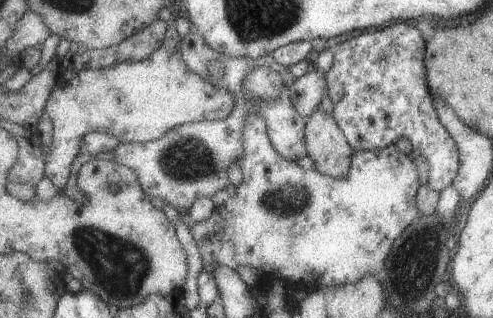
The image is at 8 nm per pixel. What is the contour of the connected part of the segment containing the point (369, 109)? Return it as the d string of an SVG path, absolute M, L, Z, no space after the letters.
M393 22L381 30L359 33L333 46L333 64L325 73L325 82L333 105L333 120L353 151L377 150L391 145L399 138L405 138L411 144L412 150L421 152L429 166L427 186L433 192L439 192L434 212L439 217L439 225L445 228L453 222L454 209L460 200L452 186L459 168L458 150L436 115L432 94L425 78L424 43L421 32L415 27L415 23L410 22Z

